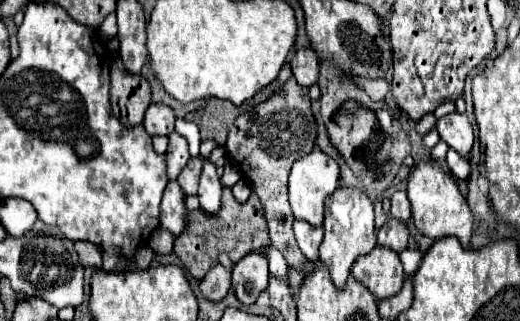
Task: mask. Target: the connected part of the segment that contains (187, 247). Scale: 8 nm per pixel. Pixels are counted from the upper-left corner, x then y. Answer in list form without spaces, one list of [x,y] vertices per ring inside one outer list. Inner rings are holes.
[[[226,187],[222,195],[222,211],[210,219],[208,215],[202,215],[202,211],[190,213],[190,225],[186,227],[186,233],[176,237],[174,253],[182,261],[182,265],[188,269],[188,273],[194,279],[202,279],[210,267],[214,267],[220,253],[228,253],[232,263],[238,263],[248,253],[264,253],[270,247],[268,237],[268,225],[264,217],[264,209],[260,199],[252,193],[246,203],[238,203],[232,197],[232,191]]]

